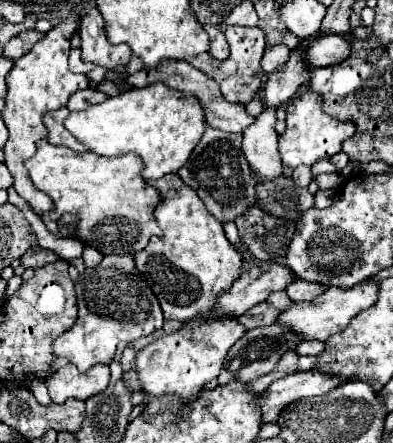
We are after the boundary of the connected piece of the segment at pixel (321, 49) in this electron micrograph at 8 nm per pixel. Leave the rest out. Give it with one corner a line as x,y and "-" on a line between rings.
321,36
307,44
305,60
311,66
333,66
347,60
351,54
351,42
341,36

